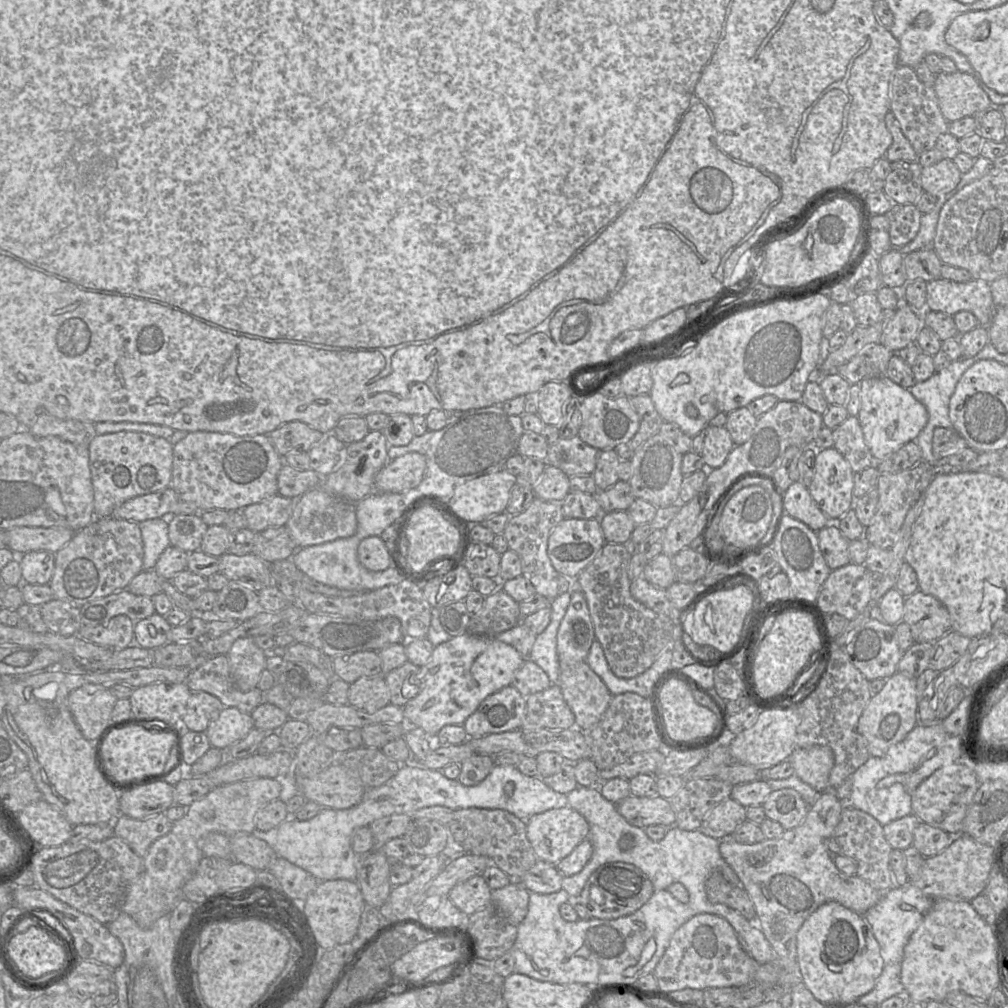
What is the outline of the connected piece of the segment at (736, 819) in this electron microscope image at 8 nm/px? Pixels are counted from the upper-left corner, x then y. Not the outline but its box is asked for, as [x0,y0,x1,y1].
[698,797,746,839]

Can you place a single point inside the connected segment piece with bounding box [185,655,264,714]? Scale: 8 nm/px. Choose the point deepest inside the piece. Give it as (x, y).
(213, 676)

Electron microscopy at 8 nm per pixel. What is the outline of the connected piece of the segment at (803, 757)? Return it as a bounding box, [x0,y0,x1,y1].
[789,745,834,792]

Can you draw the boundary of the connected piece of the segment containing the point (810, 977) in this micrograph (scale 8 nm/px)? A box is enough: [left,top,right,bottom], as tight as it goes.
[796,901,883,1005]

